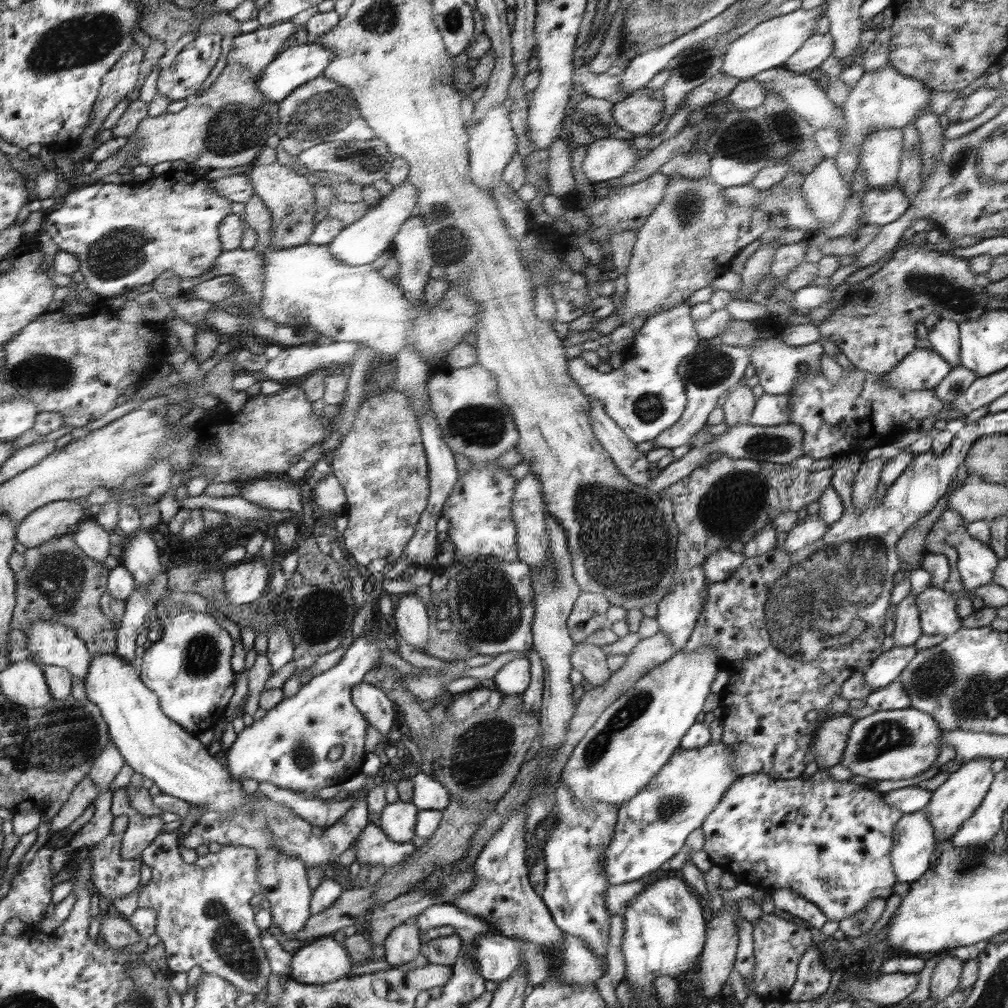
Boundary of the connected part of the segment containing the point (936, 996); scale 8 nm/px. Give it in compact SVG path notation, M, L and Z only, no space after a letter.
M951 951L943 952L943 957L937 954L940 960L937 962L932 974L929 995L930 1000L934 1000L934 1004L948 998L960 985L960 976L964 968L964 962L950 955Z

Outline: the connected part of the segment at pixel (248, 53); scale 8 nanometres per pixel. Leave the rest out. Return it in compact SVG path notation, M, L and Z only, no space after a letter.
M283 21L268 27L260 25L257 30L237 37L234 47L227 54L227 64L222 74L208 90L202 92L200 96L187 98L188 104L178 113L166 112L164 116L146 116L139 122L137 131L130 136L130 139L141 138L141 144L137 144L141 146L137 154L141 164L153 167L160 162L184 160L188 164L193 164L195 168L210 170L255 163L258 152L266 146L266 144L258 144L256 138L264 142L268 136L274 136L281 122L279 102L272 102L260 94L260 91L256 90L256 79L279 56L278 52L282 50L282 46L292 34L296 34L296 26L291 21Z

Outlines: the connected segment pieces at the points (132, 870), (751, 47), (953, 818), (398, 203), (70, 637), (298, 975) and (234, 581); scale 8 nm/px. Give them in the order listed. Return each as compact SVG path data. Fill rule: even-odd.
M113 826L111 833L106 838L95 843L91 848L91 882L97 888L99 896L104 896L110 904L113 904L118 898L134 893L137 890L136 887L139 885L139 882L143 879L140 869L143 864L142 858L124 858L124 854L122 853L123 835L114 834L114 831L117 831L115 826Z
M822 6L813 10L800 9L791 14L786 14L786 16L780 15L771 20L766 20L766 22L762 21L756 28L730 43L721 66L722 74L737 78L739 82L744 82L754 79L762 72L781 68L816 32L815 28L820 19L820 13L822 13Z
M984 757L964 760L960 768L950 773L948 779L933 791L924 812L934 827L937 844L952 838L953 834L958 832L962 823L968 820L980 806L995 777L994 772L992 772L992 762L991 758Z
M410 181L403 182L401 185L394 187L388 196L375 206L369 209L358 222L352 226L345 226L342 233L336 236L330 244L329 249L332 254L341 261L352 266L362 266L373 263L378 260L384 252L392 247L395 236L399 233L404 223L412 217L413 210L418 208L419 190L414 183Z
M37 620L31 624L26 636L28 650L32 652L32 656L37 656L42 664L65 668L72 676L86 681L89 666L94 656L87 649L87 643L83 640L78 640L75 630L63 624L58 625L57 622Z
M333 936L307 942L293 954L290 978L308 985L327 985L344 979L352 970L350 954Z
M257 558L244 560L236 568L228 568L223 574L223 585L228 600L233 605L258 601L269 584L270 567Z

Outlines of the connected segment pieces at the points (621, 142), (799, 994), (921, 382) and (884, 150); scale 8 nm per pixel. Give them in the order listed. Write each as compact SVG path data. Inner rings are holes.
M606 137L588 145L582 170L594 186L624 176L637 162L638 149L630 144L630 140Z
M812 942L798 964L796 981L784 1000L802 1002L816 1000L830 986L832 972L824 964L821 952Z
M916 348L889 373L885 373L883 380L887 382L887 386L900 392L933 389L953 368L936 351Z
M884 129L867 134L859 146L859 162L870 189L896 187L903 153L903 130Z

